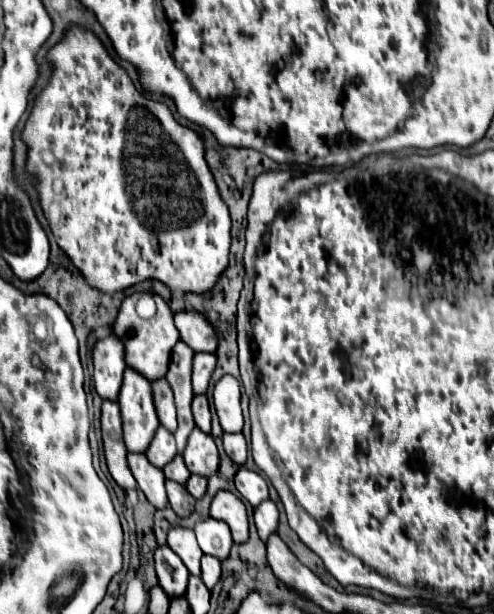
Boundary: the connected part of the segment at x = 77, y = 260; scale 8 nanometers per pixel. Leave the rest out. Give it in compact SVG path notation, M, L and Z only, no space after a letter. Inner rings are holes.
M69 26L69 30L65 30L65 34L63 34L63 40L49 50L47 60L51 64L51 80L35 96L35 104L33 104L29 120L21 132L21 138L27 144L27 166L25 168L31 176L35 176L35 188L37 188L41 210L49 222L49 228L51 228L59 248L65 252L65 256L71 260L71 264L81 272L85 282L103 294L115 294L115 292L135 286L143 280L159 280L171 292L177 292L177 290L179 292L195 292L195 294L209 292L215 286L215 282L219 282L225 268L229 266L231 218L229 218L229 210L227 210L223 198L219 196L213 174L207 166L203 138L195 130L179 124L167 104L151 100L143 92L139 92L135 88L133 80L129 78L129 74L125 72L125 68L121 68L109 56L103 42L91 30L81 30L81 26Z

